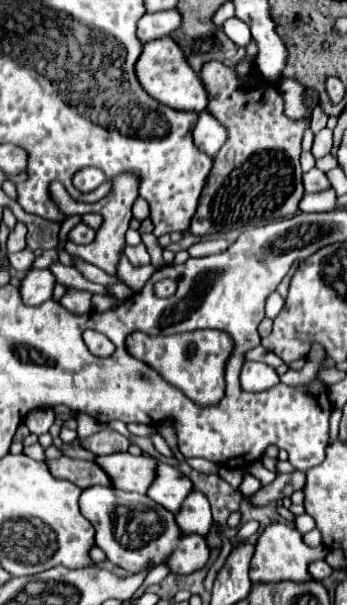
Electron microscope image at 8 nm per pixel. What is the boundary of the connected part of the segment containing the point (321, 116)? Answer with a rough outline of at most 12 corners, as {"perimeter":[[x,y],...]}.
{"perimeter":[[320,106],[312,112],[310,128],[322,130],[328,122],[328,114]]}

